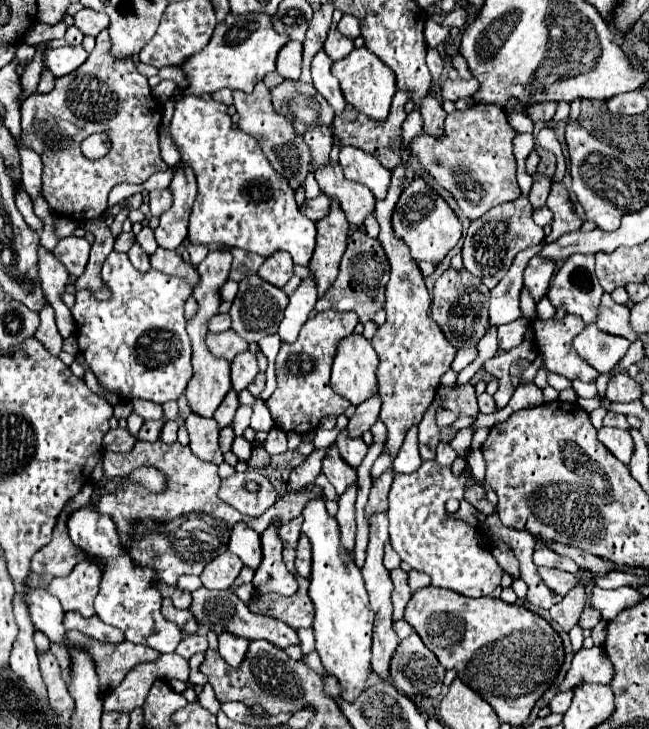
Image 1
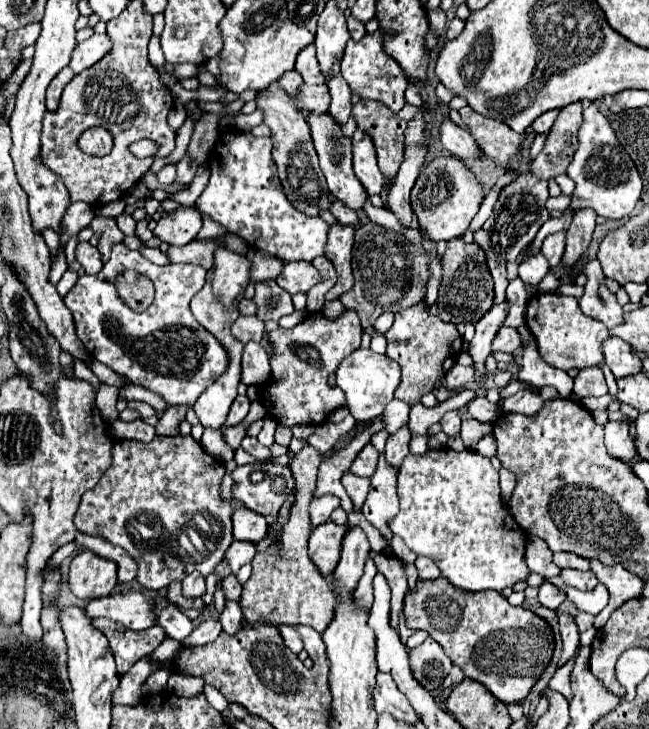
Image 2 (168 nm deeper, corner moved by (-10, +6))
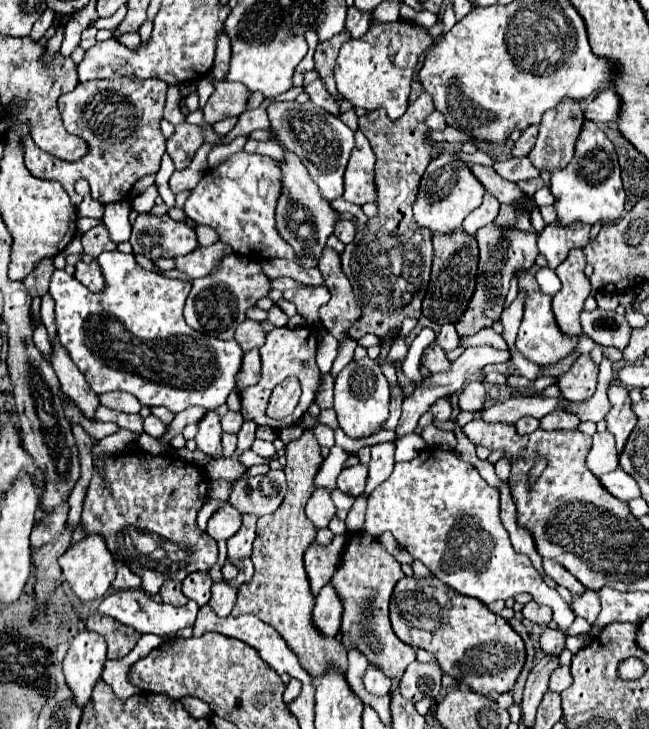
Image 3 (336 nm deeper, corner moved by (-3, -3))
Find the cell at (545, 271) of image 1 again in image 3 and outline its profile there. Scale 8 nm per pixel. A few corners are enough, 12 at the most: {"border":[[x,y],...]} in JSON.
{"border":[[547,224],[539,252],[557,268],[573,248],[589,240],[589,226]]}

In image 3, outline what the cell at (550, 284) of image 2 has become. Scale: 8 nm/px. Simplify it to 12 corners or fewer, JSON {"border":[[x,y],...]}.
{"border":[[551,268],[535,274],[541,292],[555,296],[561,282]]}

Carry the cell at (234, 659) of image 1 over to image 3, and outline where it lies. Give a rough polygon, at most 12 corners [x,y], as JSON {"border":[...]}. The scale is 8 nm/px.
{"border":[[227,580],[213,584],[209,606],[219,614],[231,614],[237,588]]}

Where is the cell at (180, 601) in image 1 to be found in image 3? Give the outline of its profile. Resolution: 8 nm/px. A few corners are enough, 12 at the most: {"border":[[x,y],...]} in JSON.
{"border":[[191,572],[183,594],[199,606],[211,598],[209,572]]}

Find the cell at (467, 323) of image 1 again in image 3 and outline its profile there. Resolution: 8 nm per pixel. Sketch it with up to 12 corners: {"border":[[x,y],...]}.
{"border":[[435,234],[423,316],[455,324],[475,290],[477,240]]}

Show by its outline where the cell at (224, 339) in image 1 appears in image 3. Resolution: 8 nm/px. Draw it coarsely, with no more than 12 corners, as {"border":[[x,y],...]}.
{"border":[[257,320],[241,322],[235,340],[249,352],[265,344],[267,332]]}

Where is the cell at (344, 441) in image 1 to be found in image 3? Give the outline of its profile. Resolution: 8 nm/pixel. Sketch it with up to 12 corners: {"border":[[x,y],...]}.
{"border":[[345,468],[337,478],[337,490],[359,496],[365,490],[367,468]]}

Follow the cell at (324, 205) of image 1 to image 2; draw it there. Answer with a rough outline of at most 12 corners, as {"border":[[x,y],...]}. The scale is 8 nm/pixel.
{"border":[[342,201],[330,203],[330,213],[342,225],[356,225],[356,213]]}

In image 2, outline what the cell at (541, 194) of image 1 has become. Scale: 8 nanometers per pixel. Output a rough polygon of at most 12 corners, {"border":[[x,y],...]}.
{"border":[[582,105],[560,111],[544,149],[530,167],[550,181],[578,147]]}

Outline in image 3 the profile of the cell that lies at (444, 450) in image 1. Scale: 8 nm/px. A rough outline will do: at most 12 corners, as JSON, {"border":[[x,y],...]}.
{"border":[[439,398],[431,404],[431,412],[437,420],[451,420],[451,402]]}

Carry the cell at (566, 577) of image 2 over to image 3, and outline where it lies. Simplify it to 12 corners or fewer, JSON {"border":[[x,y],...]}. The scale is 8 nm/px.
{"border":[[585,590],[573,598],[577,616],[595,624],[601,612],[599,596]]}

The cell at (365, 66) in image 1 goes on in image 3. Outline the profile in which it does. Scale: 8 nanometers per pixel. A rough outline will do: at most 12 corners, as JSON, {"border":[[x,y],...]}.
{"border":[[375,22],[341,46],[339,94],[355,108],[409,106],[431,44],[415,22]]}

